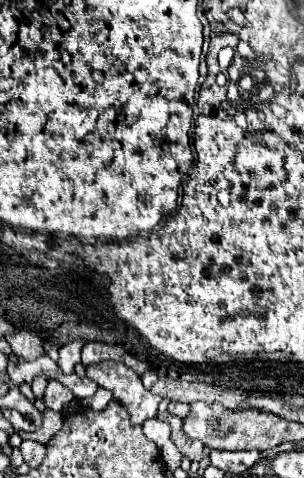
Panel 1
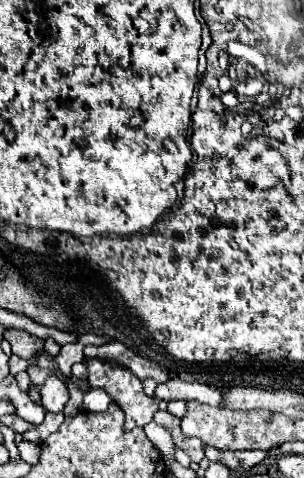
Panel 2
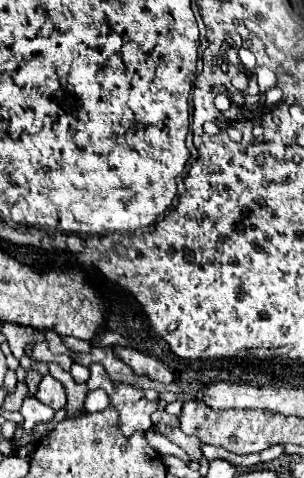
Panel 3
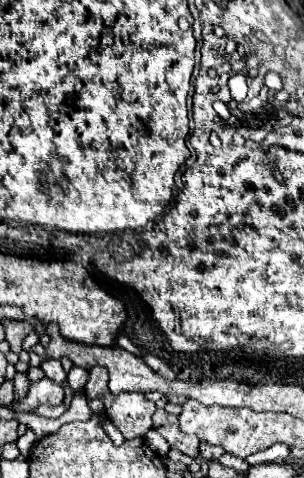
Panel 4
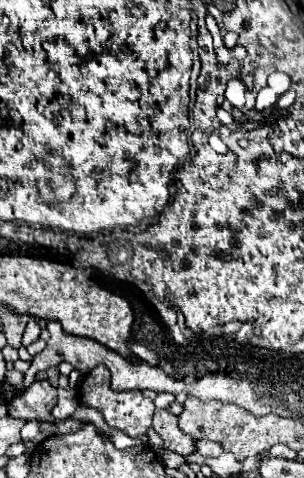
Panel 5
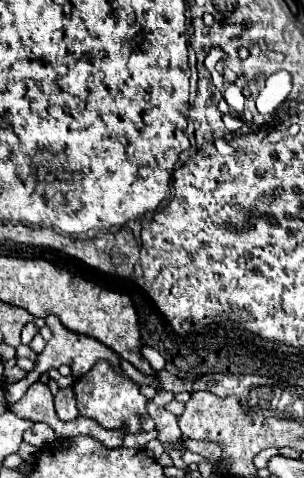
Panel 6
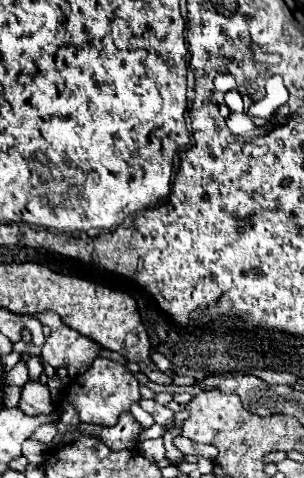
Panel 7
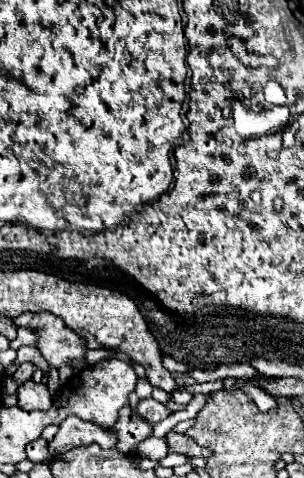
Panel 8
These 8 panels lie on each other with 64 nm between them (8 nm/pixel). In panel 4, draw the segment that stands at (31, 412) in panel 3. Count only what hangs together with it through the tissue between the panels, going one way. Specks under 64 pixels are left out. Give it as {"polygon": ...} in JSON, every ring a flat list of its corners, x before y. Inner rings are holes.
{"polygon":[[62,402,60,406,36,408,36,412,34,412,34,414,38,414,38,416,46,416,46,418,58,418,58,416,62,416,66,410,68,410,68,404,66,404,66,402],[29,428,26,433,20,436,16,441,20,453,24,456,32,454,37,443,38,438,31,428]]}

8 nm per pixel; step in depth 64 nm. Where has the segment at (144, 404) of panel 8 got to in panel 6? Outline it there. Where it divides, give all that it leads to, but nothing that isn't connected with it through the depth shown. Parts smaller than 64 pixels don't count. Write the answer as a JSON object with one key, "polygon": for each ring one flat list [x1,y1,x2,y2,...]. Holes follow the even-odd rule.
{"polygon":[[152,400,148,402,148,414,150,414,150,418,156,422,156,430,160,432,160,442,168,448,168,444,170,442,174,442,176,444,176,448,178,450,182,450,182,432,180,432,180,428,178,428,178,418,172,414,172,412,168,412,166,408,160,408,160,406,156,406]]}

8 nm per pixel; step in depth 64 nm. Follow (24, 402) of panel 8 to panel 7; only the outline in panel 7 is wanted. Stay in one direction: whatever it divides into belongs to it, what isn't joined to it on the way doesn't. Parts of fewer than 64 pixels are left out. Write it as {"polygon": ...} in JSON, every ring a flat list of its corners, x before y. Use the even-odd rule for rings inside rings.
{"polygon":[[26,382,22,386,22,398,18,408,26,414,46,414,50,412,50,392,40,382]]}

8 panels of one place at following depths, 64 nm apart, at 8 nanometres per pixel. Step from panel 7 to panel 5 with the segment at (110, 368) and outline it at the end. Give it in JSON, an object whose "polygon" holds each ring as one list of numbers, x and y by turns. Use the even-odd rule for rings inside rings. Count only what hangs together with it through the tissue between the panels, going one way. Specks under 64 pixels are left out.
{"polygon":[[98,364,92,372,88,372,88,376,84,376,84,380,80,382,78,394,80,394,80,402,84,402,90,408,96,408,104,416,104,420,110,428,122,430,132,438,144,436,148,426,152,424,154,402,150,398,144,398,140,390,124,390,124,392,112,390,110,388,110,372,104,364]]}

